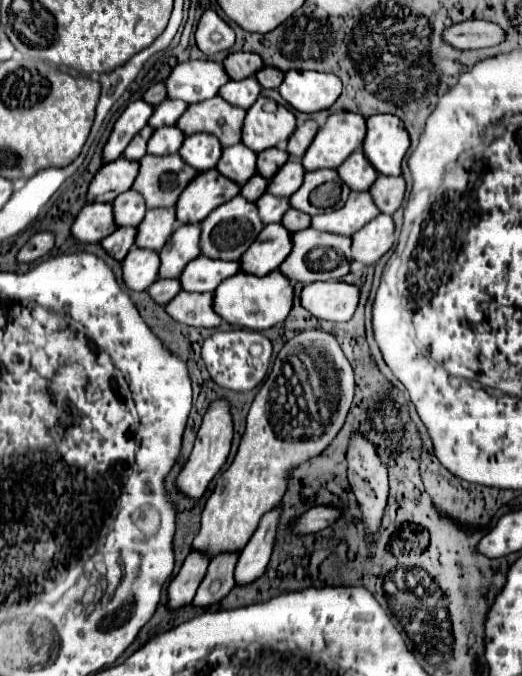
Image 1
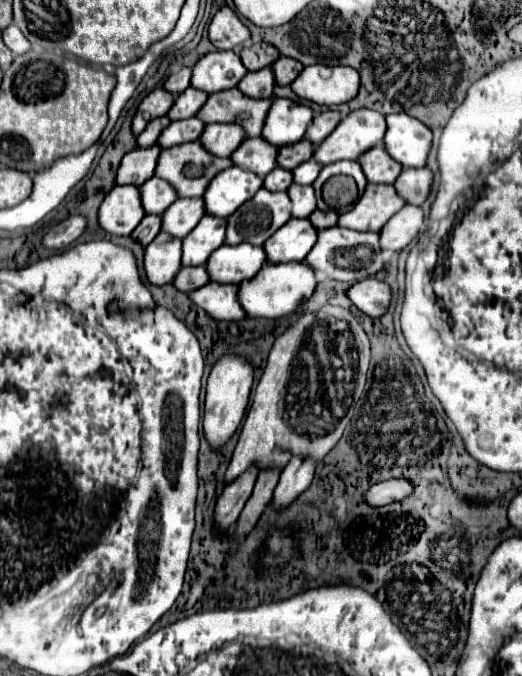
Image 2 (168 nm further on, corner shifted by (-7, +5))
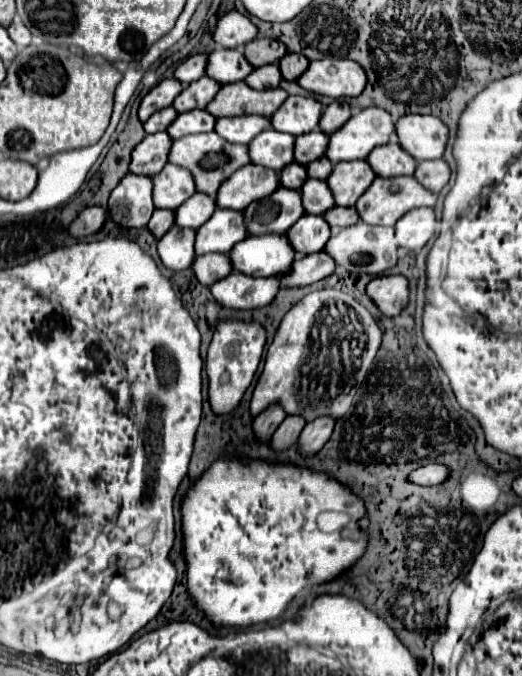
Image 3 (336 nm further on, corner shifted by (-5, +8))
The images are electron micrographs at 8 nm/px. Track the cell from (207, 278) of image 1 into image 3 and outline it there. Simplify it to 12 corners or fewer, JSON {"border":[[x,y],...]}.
{"border":[[287,234],[249,236],[233,256],[247,276],[283,276],[297,252]]}

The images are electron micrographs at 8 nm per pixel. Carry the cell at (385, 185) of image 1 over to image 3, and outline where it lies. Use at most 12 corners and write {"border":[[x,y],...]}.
{"border":[[443,158],[419,162],[415,176],[439,192],[451,168]]}

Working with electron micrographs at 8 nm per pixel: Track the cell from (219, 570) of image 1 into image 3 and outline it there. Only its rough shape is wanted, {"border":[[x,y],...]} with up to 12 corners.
{"border":[[287,416],[273,434],[273,450],[293,446],[305,426],[305,418]]}

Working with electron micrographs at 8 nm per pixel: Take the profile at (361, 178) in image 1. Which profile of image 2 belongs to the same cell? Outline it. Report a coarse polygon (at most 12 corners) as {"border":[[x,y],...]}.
{"border":[[383,145],[359,157],[369,183],[393,183],[401,173]]}

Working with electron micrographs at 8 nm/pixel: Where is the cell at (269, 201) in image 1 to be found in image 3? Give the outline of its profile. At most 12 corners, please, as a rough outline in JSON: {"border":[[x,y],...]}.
{"border":[[307,178],[301,192],[307,214],[335,206],[325,180]]}

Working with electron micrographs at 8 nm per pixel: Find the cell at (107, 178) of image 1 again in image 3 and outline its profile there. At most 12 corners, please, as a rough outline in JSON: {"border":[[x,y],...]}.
{"border":[[167,132],[145,136],[133,150],[129,170],[159,174],[173,138]]}

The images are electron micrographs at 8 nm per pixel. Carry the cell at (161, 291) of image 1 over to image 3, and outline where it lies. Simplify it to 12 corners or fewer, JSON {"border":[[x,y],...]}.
{"border":[[229,254],[197,256],[191,268],[211,286],[233,270]]}

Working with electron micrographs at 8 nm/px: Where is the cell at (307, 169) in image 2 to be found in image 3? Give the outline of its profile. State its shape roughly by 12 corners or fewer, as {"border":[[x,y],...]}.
{"border":[[329,158],[313,160],[307,166],[309,178],[325,180],[333,170]]}

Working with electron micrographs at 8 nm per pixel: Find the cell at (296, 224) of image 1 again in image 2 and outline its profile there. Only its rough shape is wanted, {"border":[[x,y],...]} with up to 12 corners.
{"border":[[315,209],[307,219],[315,229],[333,227],[337,211]]}

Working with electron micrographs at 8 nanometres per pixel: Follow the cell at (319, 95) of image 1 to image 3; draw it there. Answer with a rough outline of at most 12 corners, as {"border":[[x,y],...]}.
{"border":[[313,60],[297,80],[331,98],[359,96],[365,70],[353,60]]}

